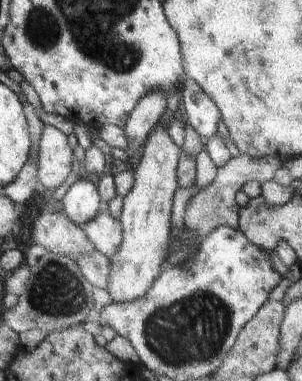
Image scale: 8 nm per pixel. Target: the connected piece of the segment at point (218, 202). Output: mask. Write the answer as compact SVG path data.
M240 154L239 157L231 157L226 165L217 168L217 174L214 181L200 190L196 195L186 203L183 221L183 227L196 239L205 238L217 227L228 226L240 230L238 204L234 197L242 186L249 181L257 181L263 184L265 181L275 179L276 172L282 167L283 159L276 156L266 156L258 159Z

